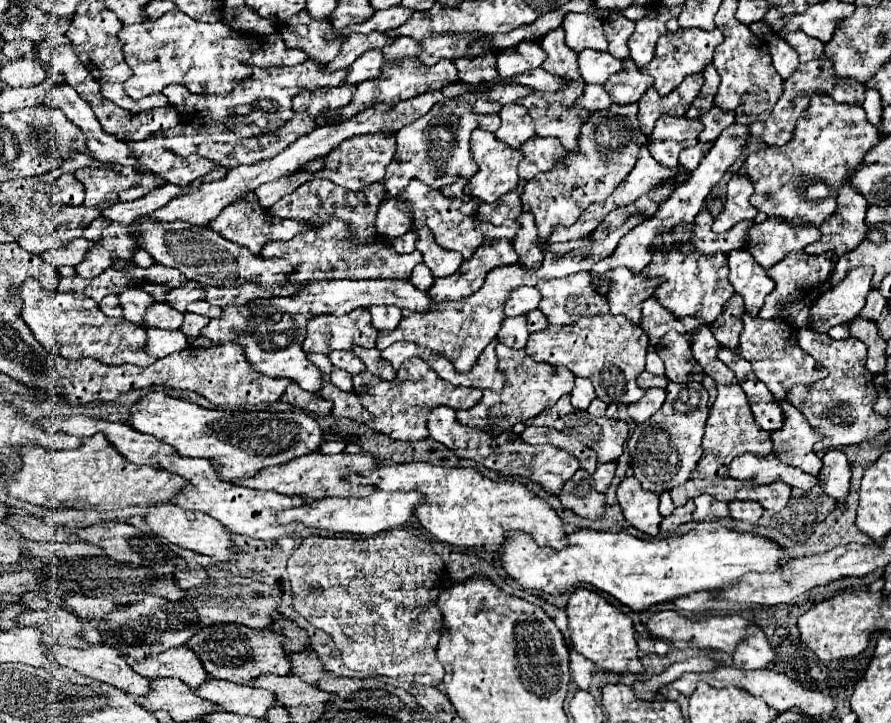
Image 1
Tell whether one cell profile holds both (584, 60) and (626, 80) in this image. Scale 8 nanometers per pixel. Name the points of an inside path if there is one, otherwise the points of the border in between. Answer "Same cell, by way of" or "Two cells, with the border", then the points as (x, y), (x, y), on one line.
Two cells, with the border (604, 85), (610, 79), (610, 76), (613, 76), (614, 74), (617, 74), (618, 72), (624, 70), (625, 64), (623, 63), (623, 61)

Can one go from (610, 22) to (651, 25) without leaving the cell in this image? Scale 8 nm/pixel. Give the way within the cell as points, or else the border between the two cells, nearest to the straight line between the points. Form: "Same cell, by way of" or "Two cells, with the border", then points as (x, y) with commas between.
Two cells, with the border (629, 57), (630, 51), (628, 48), (628, 40), (630, 39), (630, 36), (632, 36), (632, 34), (634, 33), (635, 22)

